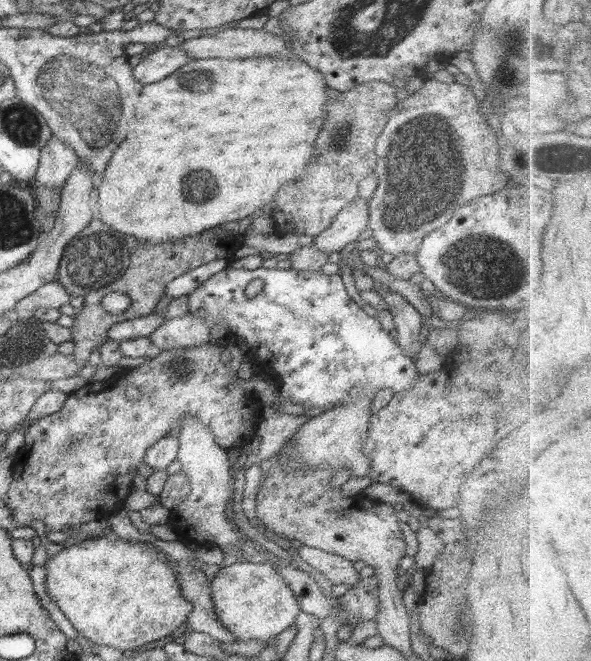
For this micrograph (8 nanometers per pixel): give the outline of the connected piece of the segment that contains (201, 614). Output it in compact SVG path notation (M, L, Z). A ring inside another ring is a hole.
M176 562L177 583L181 595L192 603L186 625L194 631L210 635L216 640L234 643L237 638L225 627L214 610L212 591L208 576L188 562Z

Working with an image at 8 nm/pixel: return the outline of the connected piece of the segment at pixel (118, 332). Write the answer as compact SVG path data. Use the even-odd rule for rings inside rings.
M166 310L161 313L152 312L144 317L129 319L108 330L108 340L120 343L124 340L150 337L156 328L160 328L165 322Z

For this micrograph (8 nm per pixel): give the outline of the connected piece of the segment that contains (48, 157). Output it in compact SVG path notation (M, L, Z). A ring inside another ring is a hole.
M53 136L46 146L41 147L38 170L33 178L33 186L62 188L79 164L79 156L57 136Z

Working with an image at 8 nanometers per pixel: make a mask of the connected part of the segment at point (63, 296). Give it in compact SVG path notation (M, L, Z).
M50 282L44 284L41 288L38 288L36 292L22 298L16 305L15 310L33 311L36 309L47 309L52 311L54 308L59 309L60 307L70 304L72 297L66 293L66 289L58 282Z

